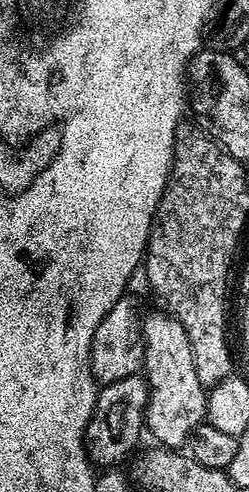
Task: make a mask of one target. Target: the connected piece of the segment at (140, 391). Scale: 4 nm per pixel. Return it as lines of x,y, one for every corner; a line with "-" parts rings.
141,373
124,376
124,380
116,380
99,389
86,429
86,454
95,467
117,467
137,448
142,434
144,438
146,400
149,395
150,389

